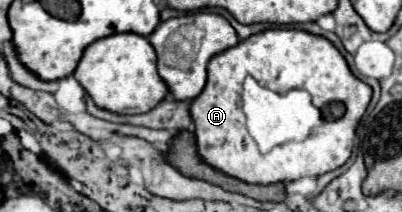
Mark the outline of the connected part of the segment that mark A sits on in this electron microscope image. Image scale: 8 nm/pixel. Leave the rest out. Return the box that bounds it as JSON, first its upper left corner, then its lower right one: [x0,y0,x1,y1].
[190,29,372,185]

